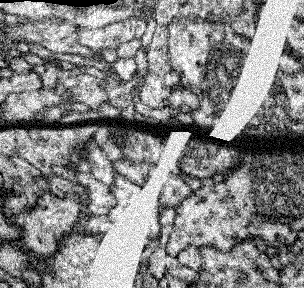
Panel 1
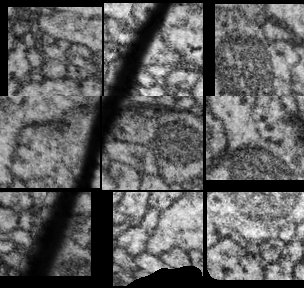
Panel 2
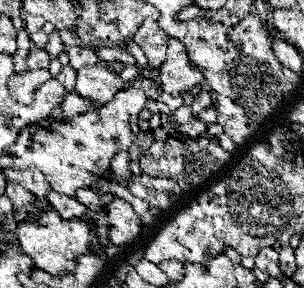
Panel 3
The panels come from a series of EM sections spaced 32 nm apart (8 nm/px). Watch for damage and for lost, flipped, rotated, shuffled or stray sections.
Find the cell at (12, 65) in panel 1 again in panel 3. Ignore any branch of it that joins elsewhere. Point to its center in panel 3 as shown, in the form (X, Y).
(38, 60)

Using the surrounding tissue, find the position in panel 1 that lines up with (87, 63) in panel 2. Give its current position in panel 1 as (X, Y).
(46, 62)

